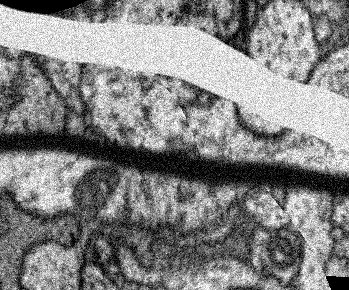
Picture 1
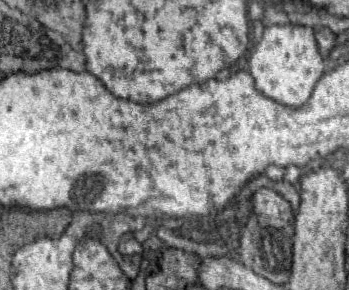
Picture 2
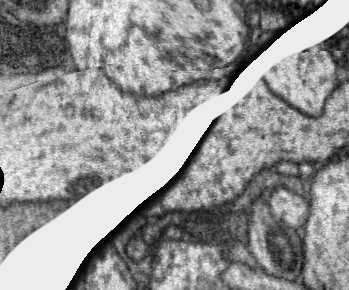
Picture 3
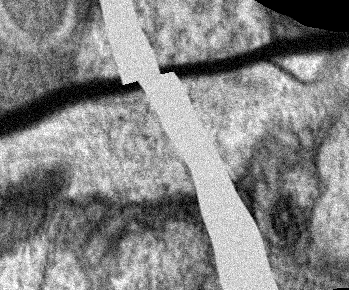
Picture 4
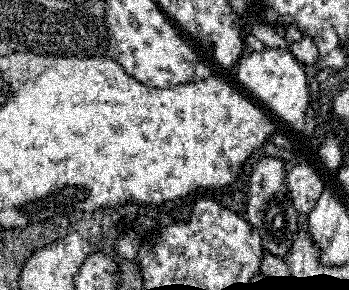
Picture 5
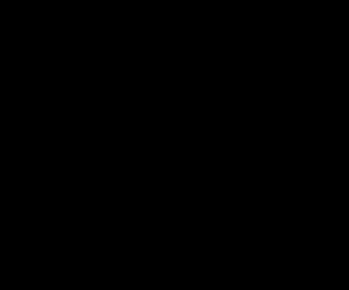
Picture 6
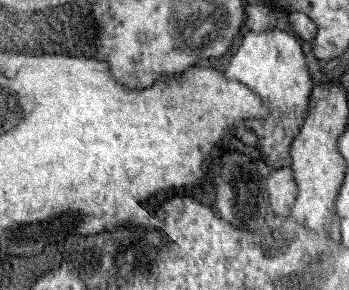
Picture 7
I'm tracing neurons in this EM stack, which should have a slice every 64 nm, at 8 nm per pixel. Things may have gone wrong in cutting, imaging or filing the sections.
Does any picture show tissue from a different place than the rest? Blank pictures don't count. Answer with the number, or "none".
none

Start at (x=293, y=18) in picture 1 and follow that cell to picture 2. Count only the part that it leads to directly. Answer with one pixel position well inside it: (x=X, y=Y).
(x=285, y=66)

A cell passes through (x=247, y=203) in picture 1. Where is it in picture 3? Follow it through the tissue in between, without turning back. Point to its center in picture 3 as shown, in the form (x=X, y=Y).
(x=288, y=208)

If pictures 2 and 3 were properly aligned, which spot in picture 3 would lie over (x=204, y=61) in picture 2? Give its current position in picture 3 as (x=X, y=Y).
(x=190, y=59)

